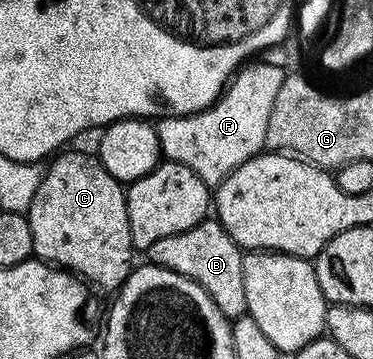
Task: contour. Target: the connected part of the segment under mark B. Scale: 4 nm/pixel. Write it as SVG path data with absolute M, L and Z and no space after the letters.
M207 217L197 223L192 229L184 233L176 233L172 237L164 237L156 241L144 252L145 258L153 266L167 267L200 285L212 301L216 301L216 309L224 313L224 317L231 321L246 314L248 297L244 294L244 265L241 247L228 237L224 225L220 225L217 218Z

